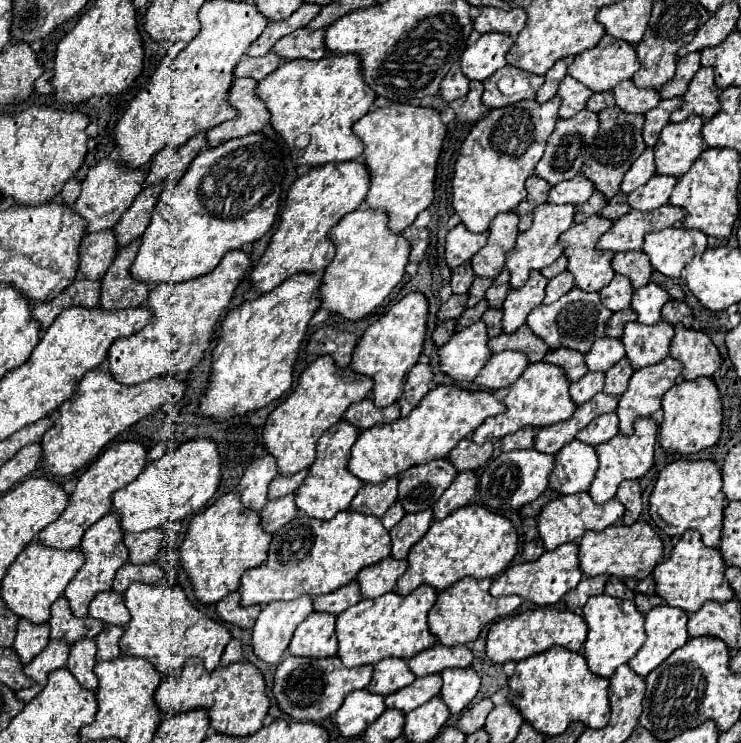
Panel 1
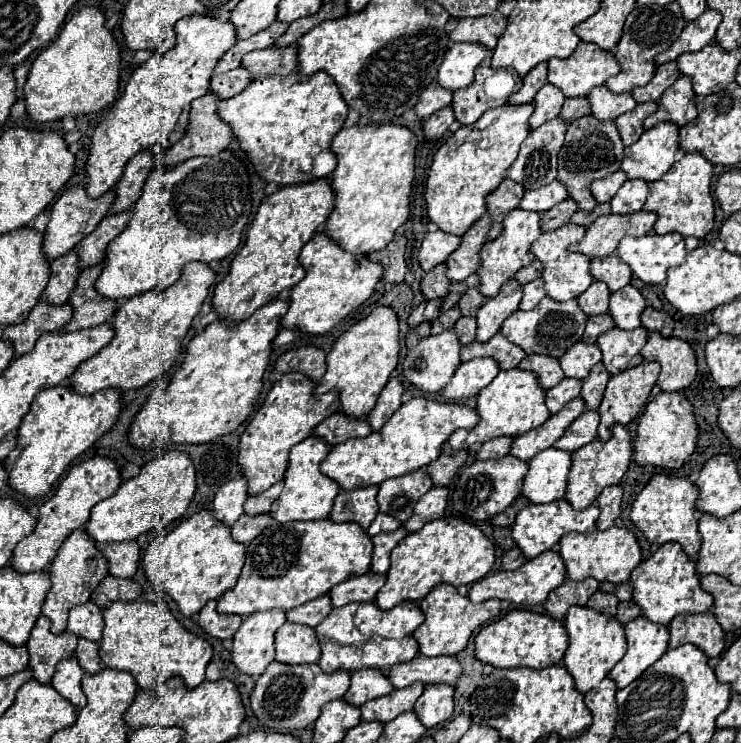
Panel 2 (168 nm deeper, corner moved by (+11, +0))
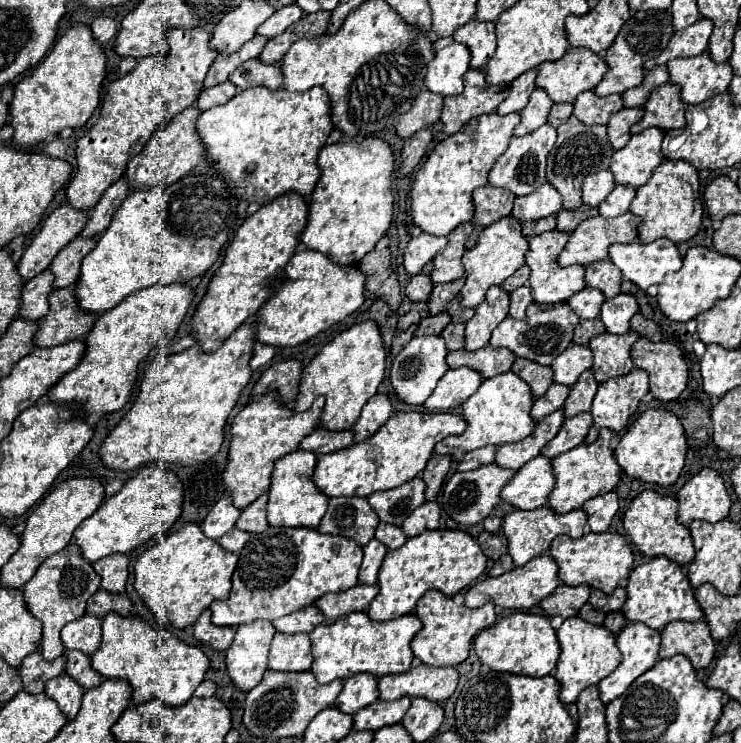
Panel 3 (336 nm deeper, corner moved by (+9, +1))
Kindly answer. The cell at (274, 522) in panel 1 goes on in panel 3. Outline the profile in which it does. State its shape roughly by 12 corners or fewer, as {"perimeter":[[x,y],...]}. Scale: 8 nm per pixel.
{"perimeter":[[233,528],[217,542],[223,550],[239,552],[249,538]]}

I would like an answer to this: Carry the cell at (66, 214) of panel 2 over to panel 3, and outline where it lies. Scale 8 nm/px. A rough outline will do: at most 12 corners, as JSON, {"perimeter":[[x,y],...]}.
{"perimeter":[[69,204],[43,222],[17,264],[23,282],[79,236],[87,212]]}

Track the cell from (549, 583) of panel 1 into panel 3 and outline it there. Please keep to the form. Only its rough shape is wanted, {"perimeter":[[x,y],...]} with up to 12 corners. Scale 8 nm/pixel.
{"perimeter":[[541,554],[465,594],[467,608],[491,602],[527,610],[559,586],[557,564]]}

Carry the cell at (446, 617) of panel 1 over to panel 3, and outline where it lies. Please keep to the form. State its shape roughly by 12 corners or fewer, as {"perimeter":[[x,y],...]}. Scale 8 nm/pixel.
{"perimeter":[[427,592],[411,650],[425,666],[461,664],[473,636],[497,620],[493,604],[471,610]]}

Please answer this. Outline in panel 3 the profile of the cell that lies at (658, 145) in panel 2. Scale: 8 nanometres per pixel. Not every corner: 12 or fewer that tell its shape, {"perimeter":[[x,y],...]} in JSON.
{"perimeter":[[659,128],[633,134],[609,166],[615,184],[639,188],[665,160]]}

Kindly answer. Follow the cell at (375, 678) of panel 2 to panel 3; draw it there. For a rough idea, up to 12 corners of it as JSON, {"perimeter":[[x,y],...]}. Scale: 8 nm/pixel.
{"perimeter":[[377,678],[345,680],[333,706],[345,714],[373,704]]}

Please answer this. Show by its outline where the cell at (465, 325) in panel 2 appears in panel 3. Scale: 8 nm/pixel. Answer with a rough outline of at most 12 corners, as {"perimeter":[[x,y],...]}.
{"perimeter":[[447,324],[441,336],[447,350],[463,348],[465,324]]}

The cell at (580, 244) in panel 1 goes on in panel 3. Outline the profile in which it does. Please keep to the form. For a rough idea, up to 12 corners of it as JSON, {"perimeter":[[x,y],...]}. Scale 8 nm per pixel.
{"perimeter":[[569,234],[529,238],[533,302],[565,302],[585,288],[583,266],[561,268]]}

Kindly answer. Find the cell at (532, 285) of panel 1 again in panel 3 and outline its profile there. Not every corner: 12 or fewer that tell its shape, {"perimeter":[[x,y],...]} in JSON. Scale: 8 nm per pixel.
{"perimeter":[[491,286],[465,326],[469,352],[489,344],[507,318],[509,294]]}

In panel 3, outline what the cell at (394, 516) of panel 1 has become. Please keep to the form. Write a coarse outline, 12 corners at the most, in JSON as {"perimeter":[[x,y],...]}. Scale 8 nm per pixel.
{"perimeter":[[379,522],[375,538],[389,550],[403,546],[401,528]]}

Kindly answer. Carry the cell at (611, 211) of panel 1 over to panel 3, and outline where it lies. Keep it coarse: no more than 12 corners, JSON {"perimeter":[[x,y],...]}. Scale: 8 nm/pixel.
{"perimeter":[[581,204],[557,212],[557,230],[573,232],[597,208]]}

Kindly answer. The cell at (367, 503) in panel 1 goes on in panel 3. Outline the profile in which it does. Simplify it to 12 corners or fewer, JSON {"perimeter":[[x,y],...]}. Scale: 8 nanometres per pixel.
{"perimeter":[[329,498],[317,530],[365,546],[379,524],[367,498]]}

